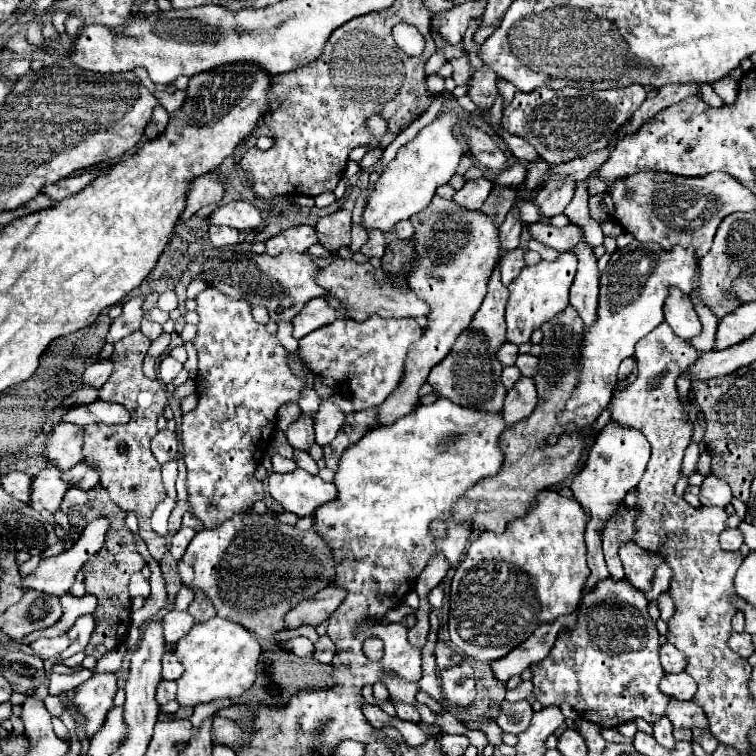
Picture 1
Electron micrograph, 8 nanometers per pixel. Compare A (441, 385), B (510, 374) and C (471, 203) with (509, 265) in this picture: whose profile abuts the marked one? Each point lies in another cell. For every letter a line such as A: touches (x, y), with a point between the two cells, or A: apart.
A: touches (500, 275)
B: apart
C: apart

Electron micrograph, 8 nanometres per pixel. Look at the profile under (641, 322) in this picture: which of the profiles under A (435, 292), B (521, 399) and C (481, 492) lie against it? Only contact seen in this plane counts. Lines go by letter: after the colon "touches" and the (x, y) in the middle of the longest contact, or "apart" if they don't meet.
A: apart
B: apart
C: touches (568, 397)

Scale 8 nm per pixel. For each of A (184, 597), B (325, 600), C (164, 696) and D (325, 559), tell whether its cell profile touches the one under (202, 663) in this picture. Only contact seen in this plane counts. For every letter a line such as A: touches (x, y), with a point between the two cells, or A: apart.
A: touches (178, 609)
B: apart
C: touches (176, 690)
D: touches (242, 625)

